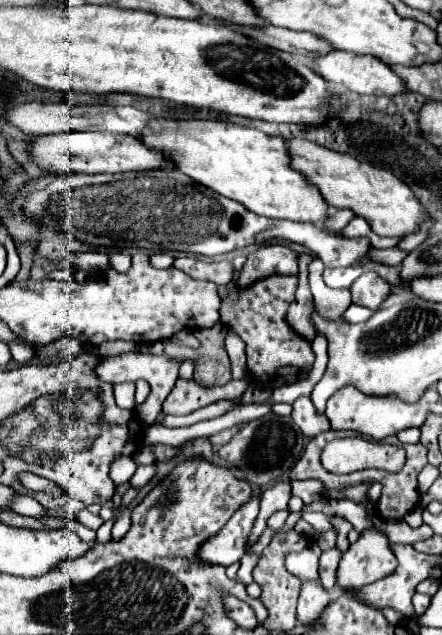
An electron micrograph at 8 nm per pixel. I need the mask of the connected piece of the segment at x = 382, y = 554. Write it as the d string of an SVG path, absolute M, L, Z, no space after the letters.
M375 528L365 530L343 554L337 568L337 586L343 592L357 592L391 574L395 566L397 558L389 550L389 540Z

